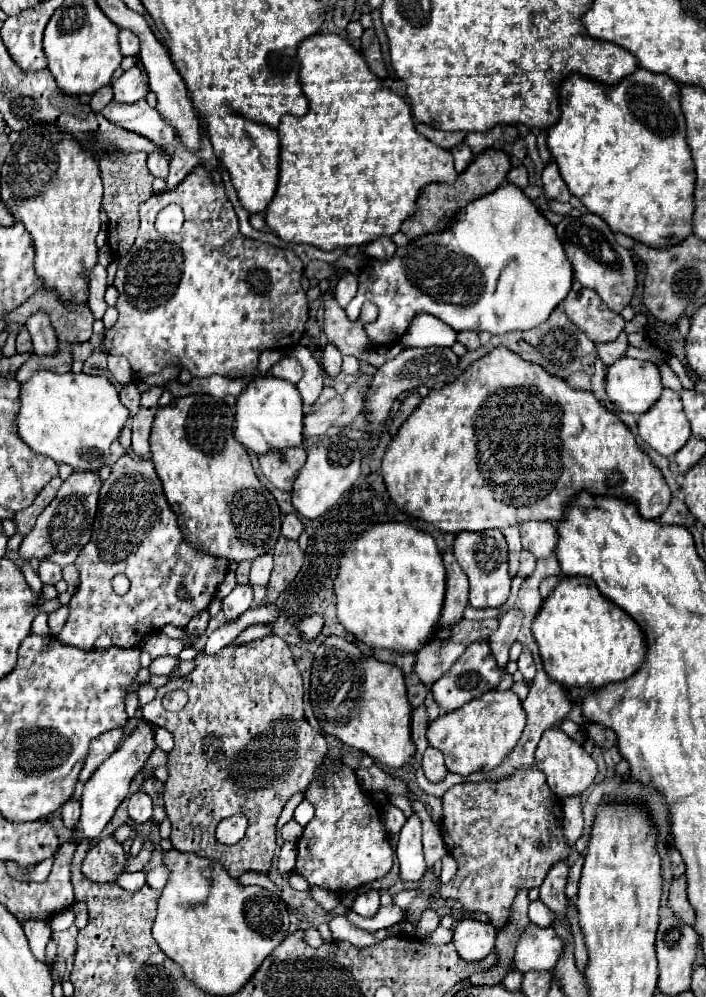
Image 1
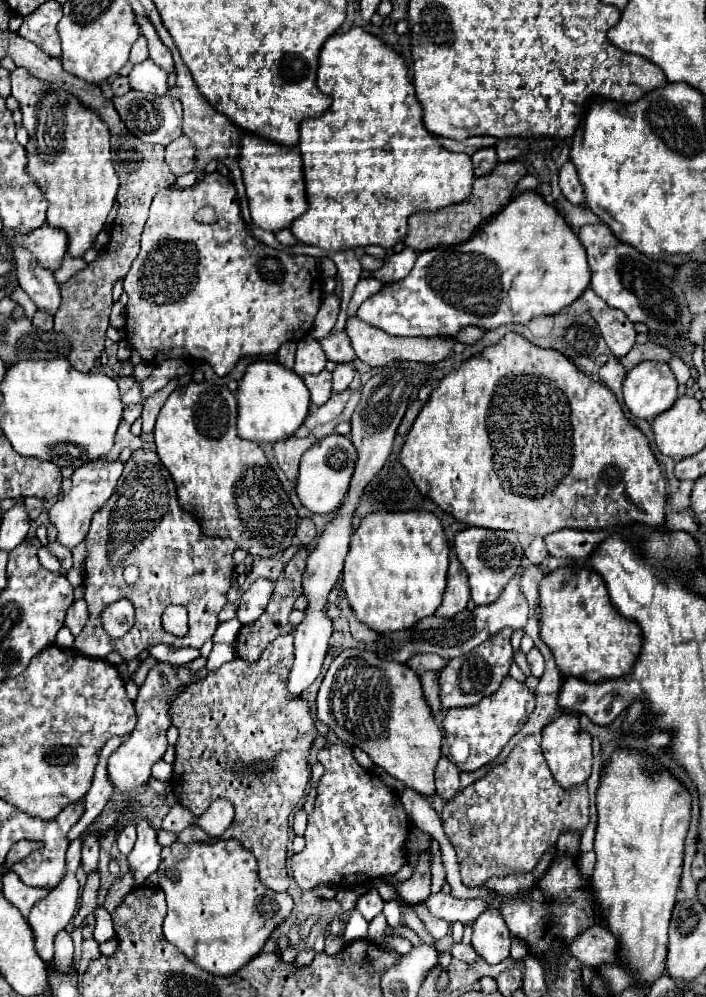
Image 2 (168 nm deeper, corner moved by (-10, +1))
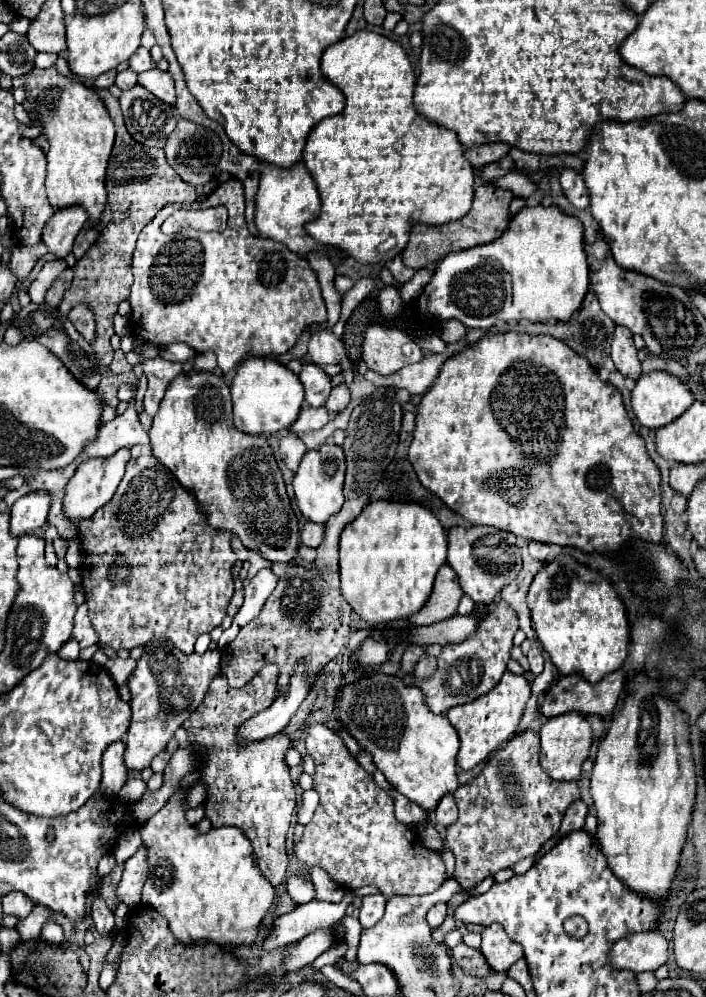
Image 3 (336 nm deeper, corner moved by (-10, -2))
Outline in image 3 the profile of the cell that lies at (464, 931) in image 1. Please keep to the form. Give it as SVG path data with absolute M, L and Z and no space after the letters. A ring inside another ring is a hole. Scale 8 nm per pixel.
M490 924L482 930L480 950L488 960L490 968L494 968L496 972L506 972L514 962L518 962L524 956L522 946L510 940L508 934L498 924Z

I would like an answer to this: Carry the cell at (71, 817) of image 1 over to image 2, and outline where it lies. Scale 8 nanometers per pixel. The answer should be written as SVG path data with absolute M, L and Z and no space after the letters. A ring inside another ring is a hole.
M88 835L84 839L82 869L86 871L86 875L90 875L90 873L94 873L98 869L98 839L94 835Z

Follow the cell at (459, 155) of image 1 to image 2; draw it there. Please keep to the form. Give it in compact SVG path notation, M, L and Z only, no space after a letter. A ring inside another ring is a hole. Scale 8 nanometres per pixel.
M492 147L480 149L480 151L476 151L476 153L472 155L472 163L474 163L474 175L476 175L476 177L482 177L482 175L490 173L490 171L496 167L498 155L496 155L496 151L494 151Z

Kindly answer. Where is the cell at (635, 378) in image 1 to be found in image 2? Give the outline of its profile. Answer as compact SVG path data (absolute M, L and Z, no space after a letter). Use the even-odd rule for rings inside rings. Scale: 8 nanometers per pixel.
M642 361L628 371L624 381L624 403L632 415L654 419L668 411L678 399L678 381L662 361Z

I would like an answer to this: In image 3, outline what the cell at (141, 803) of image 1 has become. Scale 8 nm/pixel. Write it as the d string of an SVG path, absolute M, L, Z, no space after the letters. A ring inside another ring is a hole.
M142 844L138 848L138 852L126 860L124 864L124 874L122 880L118 884L118 898L120 902L124 902L126 906L136 906L140 902L140 894L142 894L142 886L148 878L148 862L146 862L146 854L148 854L148 846Z

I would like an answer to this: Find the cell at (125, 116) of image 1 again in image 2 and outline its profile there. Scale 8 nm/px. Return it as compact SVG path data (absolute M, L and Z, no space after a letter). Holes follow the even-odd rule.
M128 91L126 95L114 97L112 101L122 121L126 123L128 131L132 135L138 135L138 139L146 143L160 143L166 147L170 141L182 135L182 107L178 99L172 95L158 97L158 95L142 95L142 91Z

